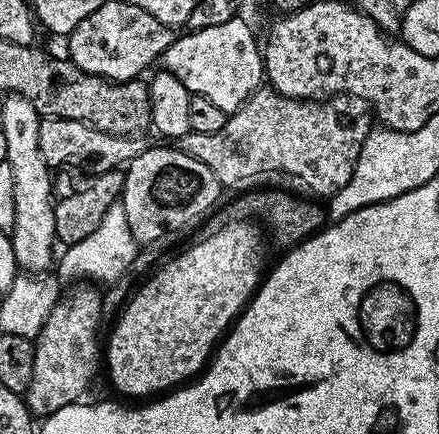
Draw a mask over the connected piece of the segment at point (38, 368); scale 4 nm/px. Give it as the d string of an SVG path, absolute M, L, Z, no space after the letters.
M83 284L71 295L60 297L59 301L44 320L38 338L34 340L35 359L33 360L33 380L29 384L25 401L27 409L35 416L46 416L65 408L70 402L80 401L91 386L95 373L101 370L101 338L99 342L99 321L103 318L103 298L96 287Z

